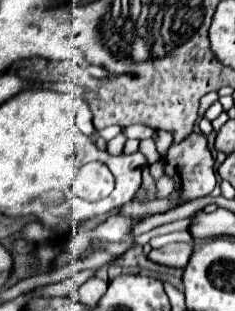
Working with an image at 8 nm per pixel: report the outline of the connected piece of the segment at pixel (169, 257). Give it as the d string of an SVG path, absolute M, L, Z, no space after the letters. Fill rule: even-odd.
M169 243L161 249L153 249L149 259L169 267L185 267L191 259L191 245L189 243Z

